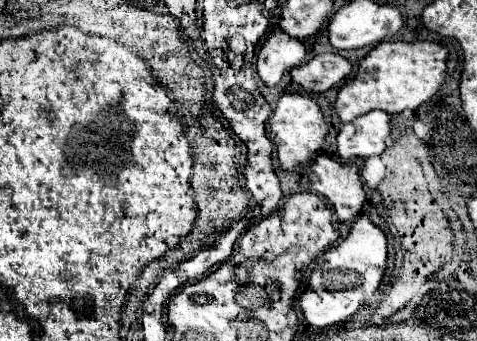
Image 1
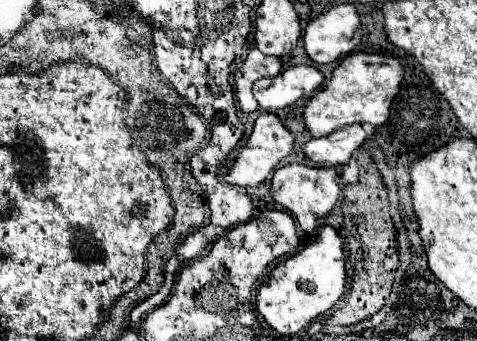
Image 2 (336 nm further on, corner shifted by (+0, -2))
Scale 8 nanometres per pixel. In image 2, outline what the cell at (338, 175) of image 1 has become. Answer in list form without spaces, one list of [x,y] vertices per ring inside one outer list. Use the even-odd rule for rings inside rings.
[[[290,163],[280,167],[272,177],[272,197],[276,203],[286,207],[300,223],[300,229],[312,237],[318,229],[318,219],[326,217],[336,201],[342,195],[342,187],[338,183],[338,173],[332,167],[308,167],[300,163]]]

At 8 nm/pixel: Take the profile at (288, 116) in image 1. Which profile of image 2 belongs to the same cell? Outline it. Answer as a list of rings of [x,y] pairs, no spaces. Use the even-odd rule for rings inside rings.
[[[262,113],[254,123],[254,129],[248,137],[248,143],[240,149],[238,159],[232,163],[232,167],[228,169],[224,179],[232,185],[238,185],[238,187],[254,187],[270,177],[270,173],[278,167],[278,163],[292,153],[292,147],[294,147],[294,135],[280,121],[280,117],[274,113]]]

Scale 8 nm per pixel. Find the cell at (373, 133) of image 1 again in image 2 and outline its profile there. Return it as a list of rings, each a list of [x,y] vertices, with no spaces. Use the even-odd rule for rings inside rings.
[[[358,123],[346,125],[326,137],[310,139],[304,145],[304,153],[308,159],[328,165],[328,167],[344,165],[362,149],[366,137],[368,137],[368,133],[364,131],[362,125],[358,125]]]

